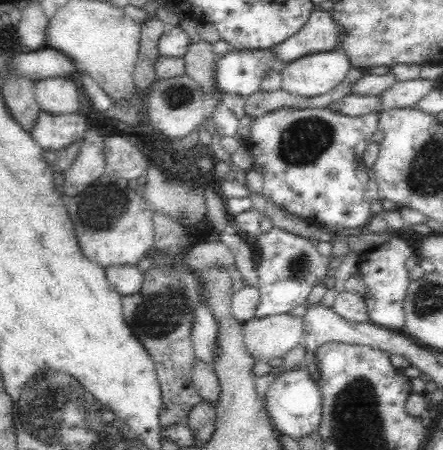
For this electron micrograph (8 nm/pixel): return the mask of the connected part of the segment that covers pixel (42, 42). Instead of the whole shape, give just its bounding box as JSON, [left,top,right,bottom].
[18,4,49,51]

